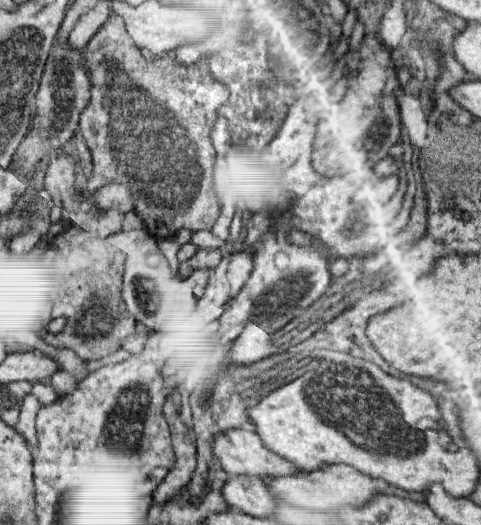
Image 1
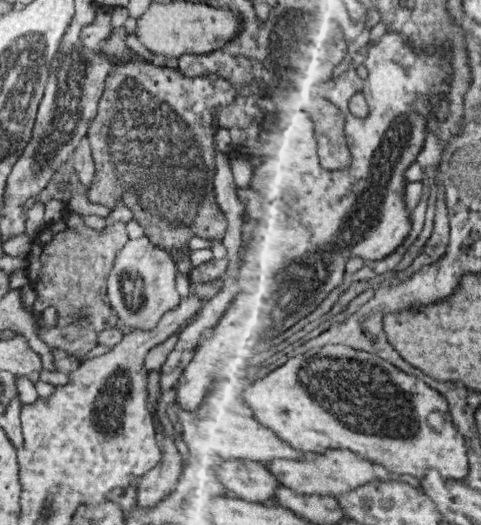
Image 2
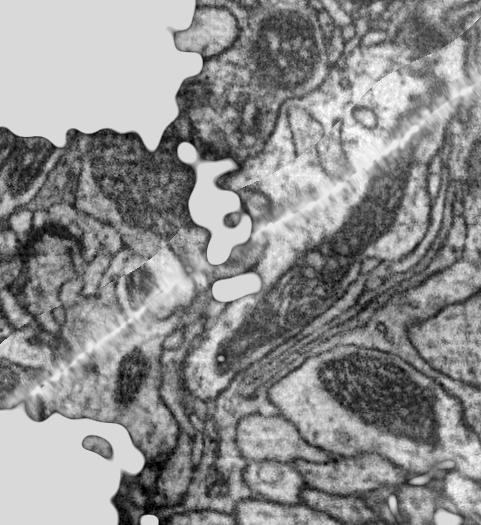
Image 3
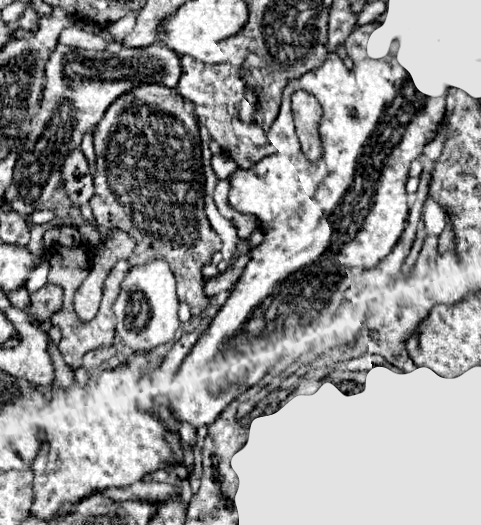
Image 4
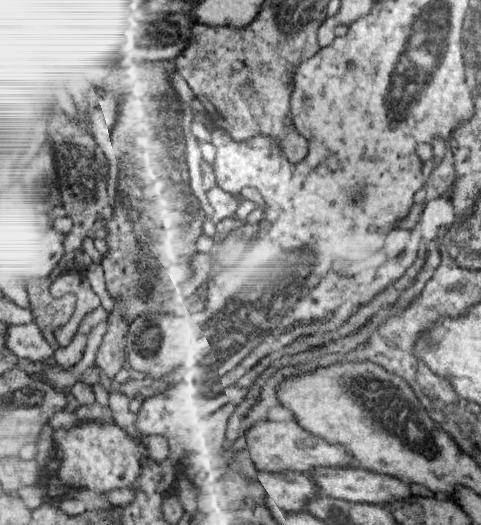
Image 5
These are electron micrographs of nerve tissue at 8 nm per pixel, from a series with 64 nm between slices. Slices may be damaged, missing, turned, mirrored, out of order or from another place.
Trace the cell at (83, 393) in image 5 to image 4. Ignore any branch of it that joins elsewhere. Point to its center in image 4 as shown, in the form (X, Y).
(63, 376)

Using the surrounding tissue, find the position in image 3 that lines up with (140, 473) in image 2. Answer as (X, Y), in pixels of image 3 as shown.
(158, 456)

